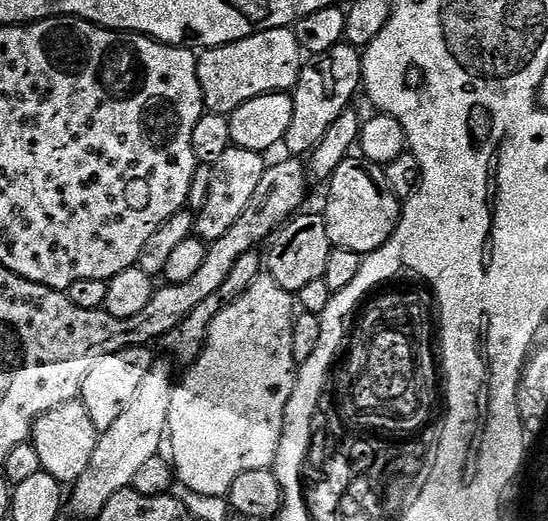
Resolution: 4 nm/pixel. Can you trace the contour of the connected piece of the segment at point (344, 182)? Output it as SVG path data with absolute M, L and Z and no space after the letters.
M349 157L338 165L338 169L334 169L326 186L328 200L324 203L322 214L326 237L330 237L333 248L350 249L363 257L390 241L400 223L402 203L388 188L381 164L371 163L363 157Z

